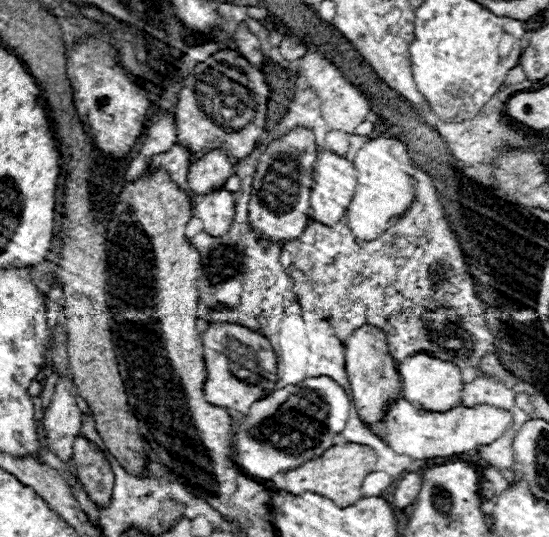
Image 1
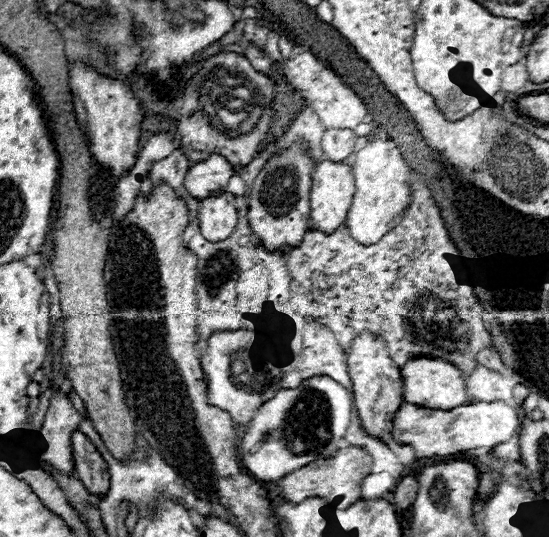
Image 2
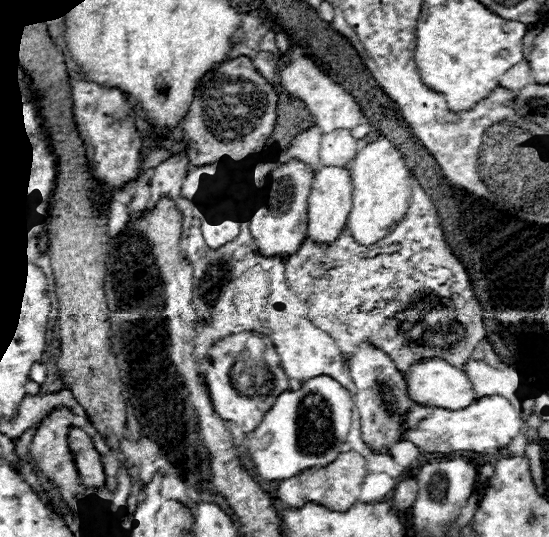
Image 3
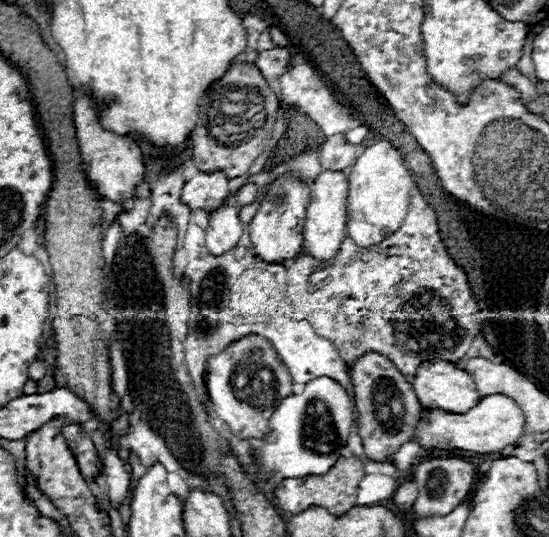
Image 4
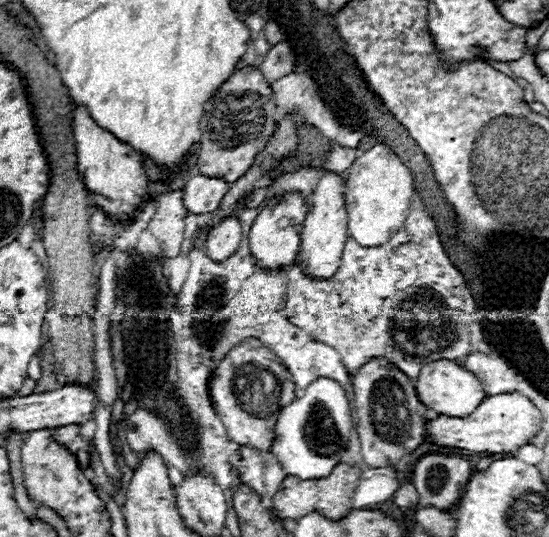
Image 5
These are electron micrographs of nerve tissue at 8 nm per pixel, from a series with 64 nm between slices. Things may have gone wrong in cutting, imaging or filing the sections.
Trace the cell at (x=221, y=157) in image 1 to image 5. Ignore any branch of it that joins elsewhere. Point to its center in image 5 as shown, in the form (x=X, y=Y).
(x=202, y=195)

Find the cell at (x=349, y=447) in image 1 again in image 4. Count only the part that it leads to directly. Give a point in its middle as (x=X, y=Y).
(x=337, y=491)

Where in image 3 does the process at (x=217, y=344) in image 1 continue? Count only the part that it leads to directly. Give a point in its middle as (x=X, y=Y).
(x=239, y=395)

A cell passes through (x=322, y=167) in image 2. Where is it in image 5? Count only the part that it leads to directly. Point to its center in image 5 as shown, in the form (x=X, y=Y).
(x=324, y=233)

